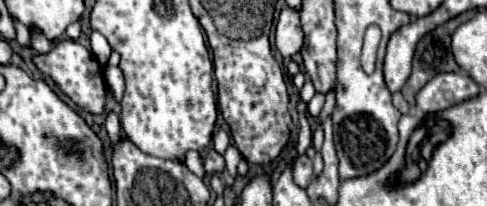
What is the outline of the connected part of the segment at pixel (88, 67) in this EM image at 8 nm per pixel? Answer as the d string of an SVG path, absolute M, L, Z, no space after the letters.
M56 41L46 55L36 55L34 63L38 69L54 79L54 83L82 109L90 113L102 113L104 101L106 101L106 81L102 75L102 67L98 61L88 53L86 47L82 47L78 41Z

